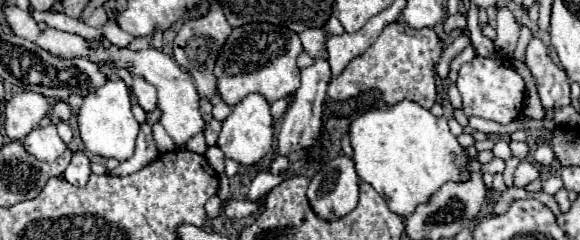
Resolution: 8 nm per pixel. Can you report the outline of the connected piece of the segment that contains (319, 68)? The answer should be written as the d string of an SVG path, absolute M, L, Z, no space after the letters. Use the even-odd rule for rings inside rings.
M316 58L312 66L304 68L302 72L302 86L296 90L292 104L288 106L284 118L282 118L282 128L278 134L278 154L292 154L298 150L308 150L312 148L318 138L320 138L320 130L322 130L322 104L326 98L326 88L330 82L330 68L328 62L324 58Z

